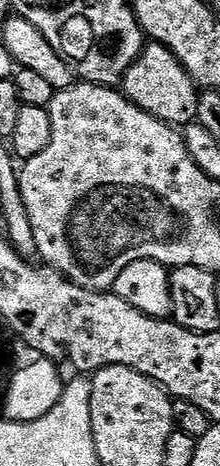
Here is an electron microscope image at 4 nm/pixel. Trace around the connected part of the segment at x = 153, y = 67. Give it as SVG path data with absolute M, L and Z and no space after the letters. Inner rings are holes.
M151 42L144 47L143 53L135 59L133 66L129 66L129 70L123 75L121 91L129 98L129 102L145 110L145 114L153 114L153 118L172 124L177 129L182 130L188 124L196 123L201 89L185 70L185 66L181 66L173 50L165 46Z

